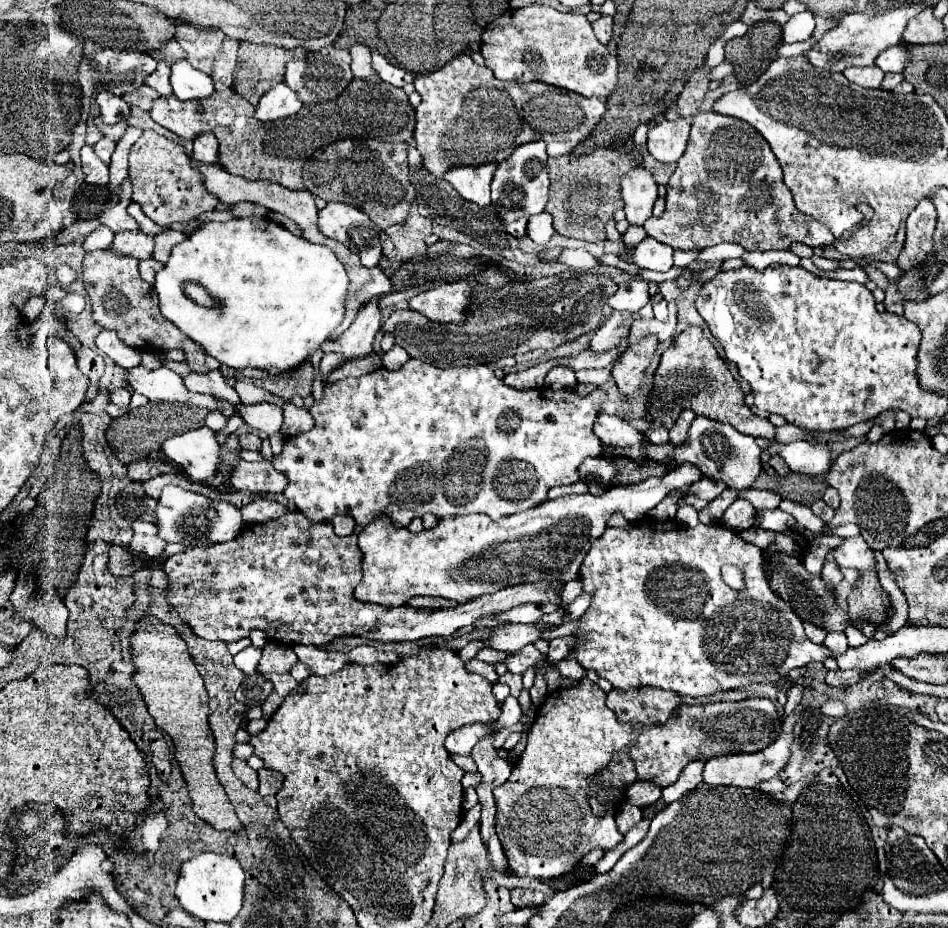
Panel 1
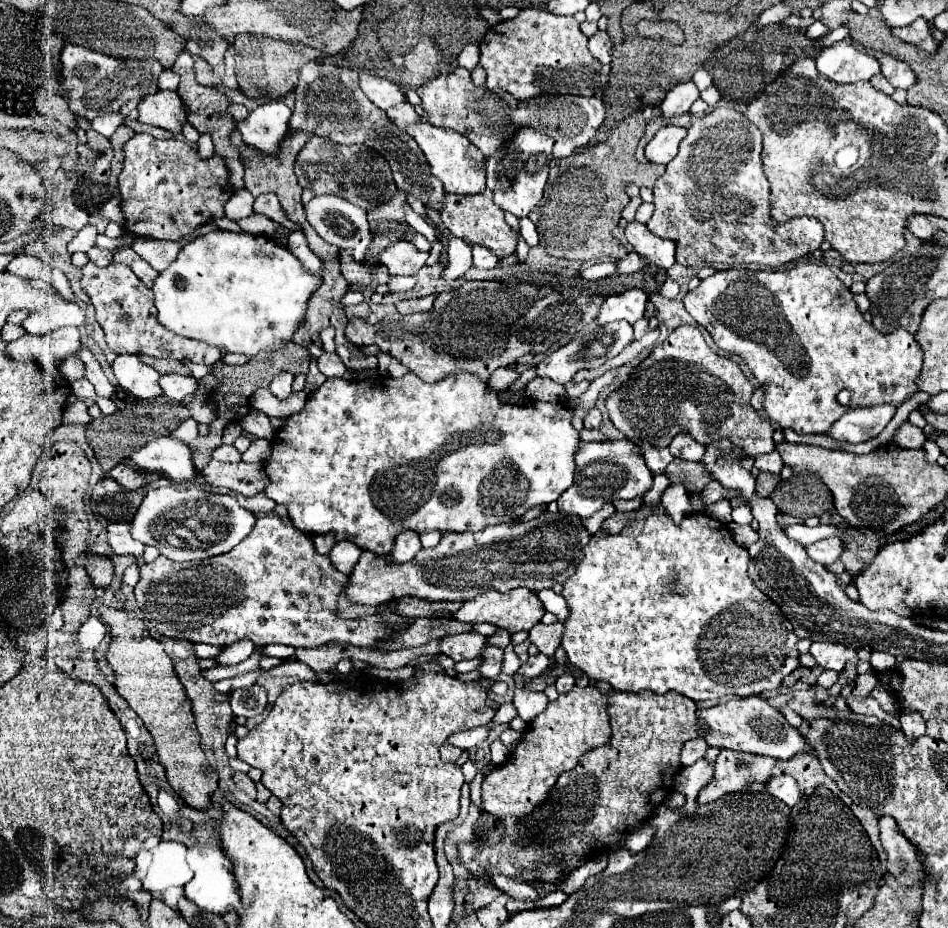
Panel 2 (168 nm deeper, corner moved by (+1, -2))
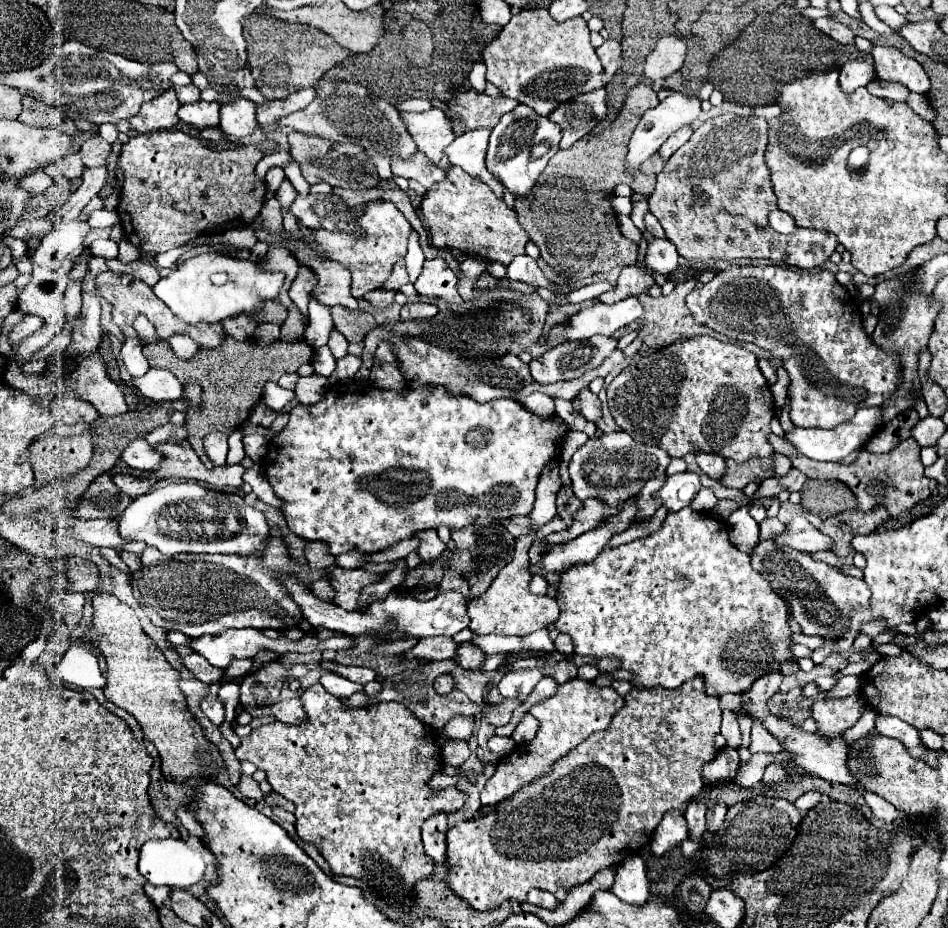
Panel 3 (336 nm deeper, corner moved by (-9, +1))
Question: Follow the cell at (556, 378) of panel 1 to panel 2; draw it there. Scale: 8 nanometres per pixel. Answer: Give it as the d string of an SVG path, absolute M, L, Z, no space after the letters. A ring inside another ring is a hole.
M622 320L610 322L610 324L594 330L592 334L582 336L582 338L574 338L568 344L564 344L562 348L558 348L556 352L548 354L542 362L536 364L536 374L542 376L542 378L550 378L550 380L554 380L558 384L568 384L578 370L584 370L584 368L600 368L608 358L620 354L632 340L634 340L632 324L622 322Z

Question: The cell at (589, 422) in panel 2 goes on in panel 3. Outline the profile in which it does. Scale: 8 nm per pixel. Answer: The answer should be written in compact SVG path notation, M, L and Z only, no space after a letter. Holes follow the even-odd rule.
M584 387L580 391L580 405L582 405L582 415L588 419L588 421L598 421L602 417L602 403L598 399L596 393L588 391L588 387Z

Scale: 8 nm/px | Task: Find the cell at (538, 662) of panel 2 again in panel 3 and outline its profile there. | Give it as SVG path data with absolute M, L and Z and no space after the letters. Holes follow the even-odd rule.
M522 669L522 671L508 671L502 681L498 683L498 689L504 697L520 697L522 701L528 697L528 693L534 689L534 685L544 677L542 669Z

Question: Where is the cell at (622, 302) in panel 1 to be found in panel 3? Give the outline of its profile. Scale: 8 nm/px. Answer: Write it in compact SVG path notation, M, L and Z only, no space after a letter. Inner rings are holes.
M626 297L614 305L598 303L572 315L568 327L564 329L564 335L572 341L590 339L596 333L612 335L618 329L638 321L642 315L644 315L644 305L640 303L638 297Z

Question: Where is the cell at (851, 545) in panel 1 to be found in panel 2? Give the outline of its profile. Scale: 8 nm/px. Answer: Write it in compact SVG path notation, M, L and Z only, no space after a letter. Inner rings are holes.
M830 536L830 538L824 538L824 540L818 540L810 546L806 546L806 554L814 560L814 562L820 562L824 566L830 566L832 562L836 562L842 554L842 540L836 538L836 536Z

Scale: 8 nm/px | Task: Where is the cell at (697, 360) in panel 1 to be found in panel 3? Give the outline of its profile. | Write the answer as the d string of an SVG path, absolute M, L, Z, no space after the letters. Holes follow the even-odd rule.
M700 335L700 337L692 337L692 339L678 339L672 345L666 345L658 351L654 351L652 355L640 359L636 365L628 365L610 385L608 385L608 407L610 413L614 417L614 421L618 423L618 427L622 431L626 431L632 439L644 443L644 445L654 445L660 447L664 451L668 451L670 457L684 457L686 453L694 453L694 451L708 451L708 453L718 453L726 459L734 459L738 463L748 461L752 457L772 457L774 449L768 443L770 437L770 421L774 419L774 403L772 403L772 393L770 393L770 385L766 381L766 377L762 375L760 367L758 367L758 359L754 353L746 351L744 347L736 345L736 343L724 343L718 341L710 335Z

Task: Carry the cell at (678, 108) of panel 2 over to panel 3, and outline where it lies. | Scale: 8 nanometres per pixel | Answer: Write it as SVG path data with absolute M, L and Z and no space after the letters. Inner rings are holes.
M678 91L676 93L670 93L660 105L648 109L642 115L642 119L640 119L640 123L638 123L632 139L628 143L628 171L634 173L640 167L640 163L644 159L648 159L652 153L656 153L660 149L660 145L672 133L676 133L684 125L692 125L698 119L698 115L700 115L700 99L696 95L686 95L686 93L678 93Z

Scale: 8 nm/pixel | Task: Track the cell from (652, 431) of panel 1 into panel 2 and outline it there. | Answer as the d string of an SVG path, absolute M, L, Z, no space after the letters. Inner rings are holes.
M648 448L648 450L644 450L644 458L646 458L648 470L650 470L654 476L656 476L656 474L662 474L662 472L666 470L666 466L674 460L674 456L670 454L668 448L662 448L662 450L658 450L658 448Z

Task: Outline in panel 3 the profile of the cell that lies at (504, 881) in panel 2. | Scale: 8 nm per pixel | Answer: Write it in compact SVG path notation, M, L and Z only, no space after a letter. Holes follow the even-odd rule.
M530 889L530 893L528 893L526 901L528 901L528 903L532 903L532 905L538 905L538 907L546 907L546 909L556 907L556 903L558 903L558 901L556 901L556 897L554 897L552 893L542 891L542 889Z

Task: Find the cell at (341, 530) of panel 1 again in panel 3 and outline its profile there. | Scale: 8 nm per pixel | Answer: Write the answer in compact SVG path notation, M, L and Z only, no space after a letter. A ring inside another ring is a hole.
M306 541L306 561L310 567L322 569L322 567L330 567L334 563L334 555L330 553L328 545L324 541Z

